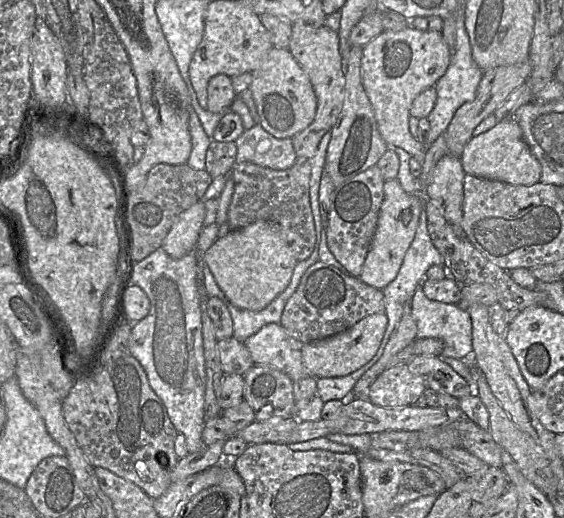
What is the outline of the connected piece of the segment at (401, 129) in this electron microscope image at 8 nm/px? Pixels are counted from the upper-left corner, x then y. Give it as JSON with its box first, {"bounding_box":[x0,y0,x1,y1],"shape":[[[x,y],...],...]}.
{"bounding_box":[362,25,450,164],"shape":[[[410,25],[401,31],[383,31],[363,47],[362,83],[373,107],[378,131],[388,147],[402,148],[420,164],[424,163],[427,147],[410,133],[410,108],[421,92],[435,86],[450,60],[441,32],[421,31]]]}

